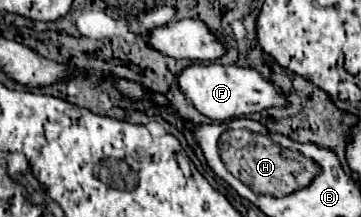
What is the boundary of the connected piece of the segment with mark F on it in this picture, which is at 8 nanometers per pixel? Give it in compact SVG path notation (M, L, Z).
M188 65L178 77L178 87L186 95L188 101L206 117L214 121L228 121L232 117L242 117L248 113L256 113L274 105L286 105L286 97L274 87L274 83L266 81L258 71L246 67L230 67L230 65Z

